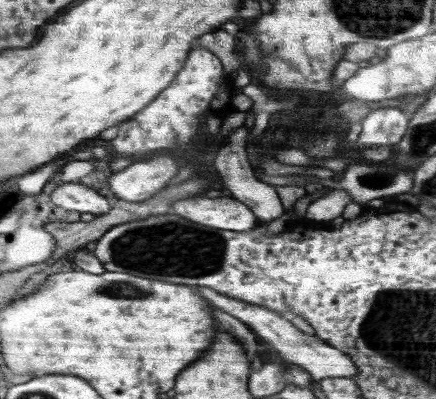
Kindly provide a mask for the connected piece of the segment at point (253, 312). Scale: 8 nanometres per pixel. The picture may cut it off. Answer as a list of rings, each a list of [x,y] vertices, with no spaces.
[[[200,287],[198,295],[208,299],[214,307],[220,307],[222,311],[226,311],[226,313],[234,315],[236,319],[242,319],[246,325],[250,325],[254,329],[254,333],[272,345],[284,361],[300,365],[308,371],[314,383],[324,378],[346,377],[352,379],[356,376],[357,367],[349,355],[323,342],[316,335],[314,337],[306,335],[306,333],[300,331],[292,322],[284,319],[277,312],[262,306],[236,300],[233,297],[218,295],[216,291],[210,291],[208,287]]]

